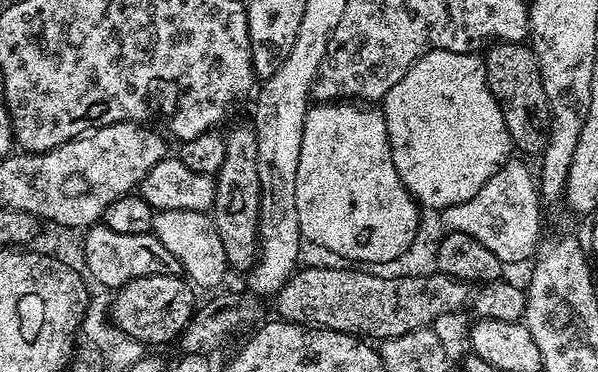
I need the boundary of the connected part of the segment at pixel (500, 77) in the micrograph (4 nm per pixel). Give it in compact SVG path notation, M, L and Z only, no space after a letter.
M515 41L493 43L487 46L482 60L488 86L494 99L500 104L502 119L506 123L506 131L513 146L524 153L543 154L548 145L552 112L548 106L546 87L542 85L542 71L538 67L538 59L531 44Z

